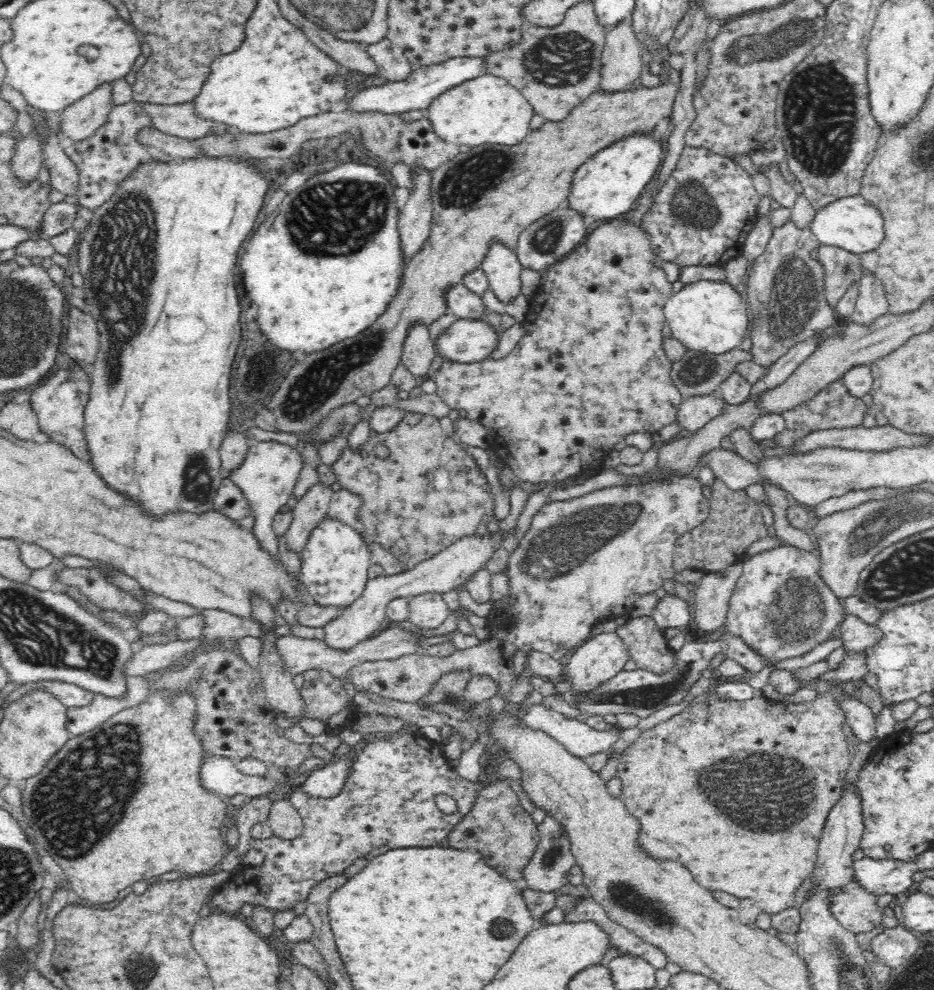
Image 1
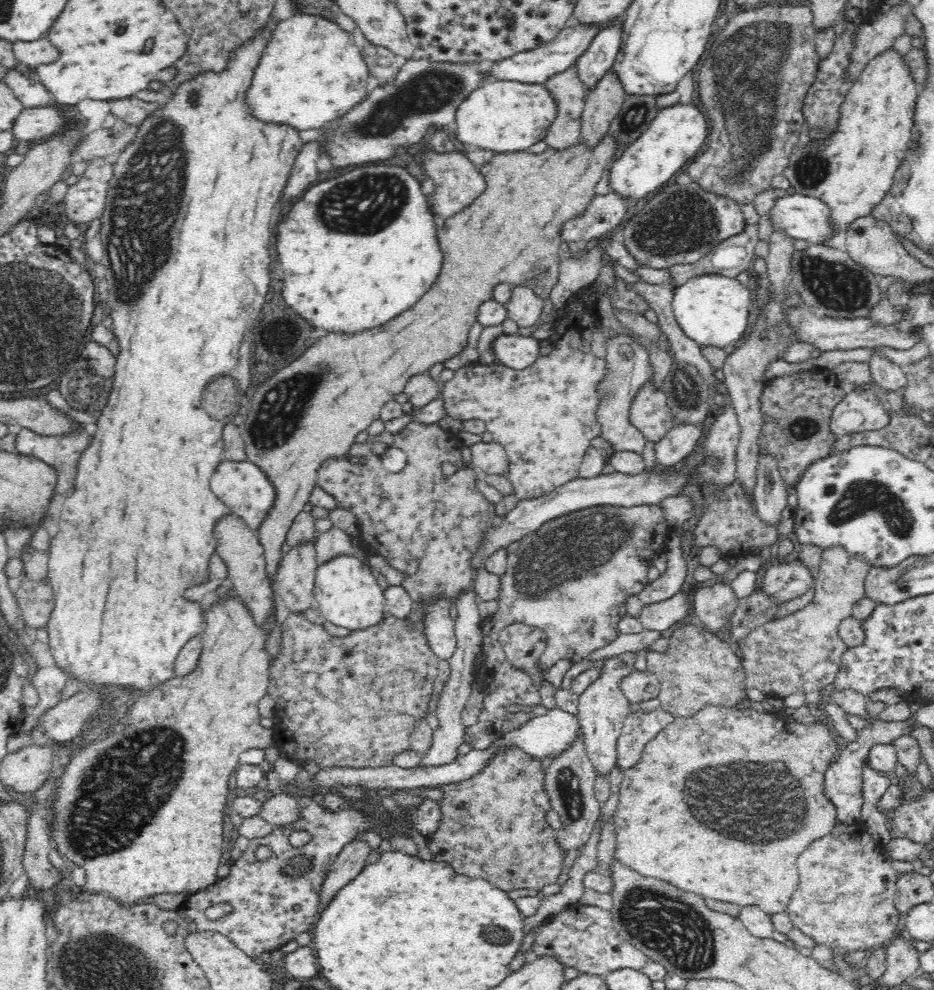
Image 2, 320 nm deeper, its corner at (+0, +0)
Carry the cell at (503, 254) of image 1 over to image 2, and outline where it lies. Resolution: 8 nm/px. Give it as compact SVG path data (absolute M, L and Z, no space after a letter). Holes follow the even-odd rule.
M511 285L509 299L503 304L510 318L519 327L531 327L538 322L543 309L543 299L531 288Z

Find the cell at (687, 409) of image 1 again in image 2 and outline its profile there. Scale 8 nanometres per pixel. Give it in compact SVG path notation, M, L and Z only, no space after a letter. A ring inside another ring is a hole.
M676 423L657 443L655 443L655 460L664 468L682 463L698 442L702 440L702 424Z

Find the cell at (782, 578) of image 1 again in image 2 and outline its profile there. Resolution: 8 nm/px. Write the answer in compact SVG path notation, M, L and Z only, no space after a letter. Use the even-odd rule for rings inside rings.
M802 560L784 564L770 564L758 579L758 592L776 604L783 604L801 597L814 587L812 572Z

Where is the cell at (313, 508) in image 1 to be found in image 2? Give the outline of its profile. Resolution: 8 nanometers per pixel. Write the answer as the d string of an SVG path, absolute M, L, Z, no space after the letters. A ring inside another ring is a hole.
M306 540L304 544L293 546L282 556L282 562L280 562L272 579L274 580L276 597L280 597L286 607L294 613L300 613L304 609L314 606L314 579L318 566L315 542L309 542L309 540Z

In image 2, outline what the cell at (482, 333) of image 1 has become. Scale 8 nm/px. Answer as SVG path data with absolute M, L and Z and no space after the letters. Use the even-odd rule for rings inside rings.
M502 333L491 340L496 362L513 369L530 366L540 350L539 341L534 337L519 336L517 333Z

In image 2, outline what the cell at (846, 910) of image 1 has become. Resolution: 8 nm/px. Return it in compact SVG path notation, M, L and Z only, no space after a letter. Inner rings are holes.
M838 822L830 834L810 843L806 852L798 856L796 864L799 883L786 911L793 926L810 936L816 944L830 946L832 950L844 947L848 952L861 950L868 953L874 948L883 948L896 936L899 920L895 905L898 875L891 865L891 859L881 847L874 844L863 823Z

